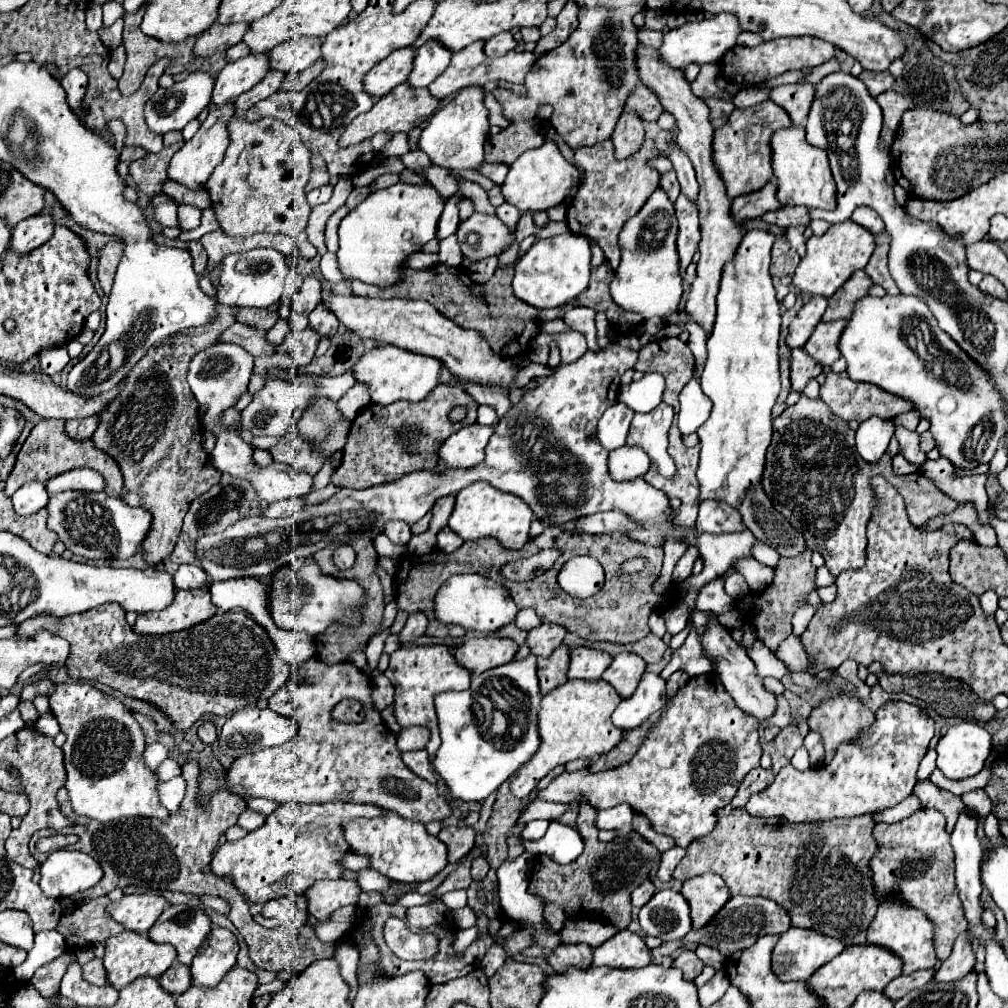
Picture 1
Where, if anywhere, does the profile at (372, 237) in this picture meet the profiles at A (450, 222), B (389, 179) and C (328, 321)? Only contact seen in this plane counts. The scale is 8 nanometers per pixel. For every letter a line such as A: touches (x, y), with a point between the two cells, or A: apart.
A: touches (439, 219)
B: touches (388, 186)
C: apart

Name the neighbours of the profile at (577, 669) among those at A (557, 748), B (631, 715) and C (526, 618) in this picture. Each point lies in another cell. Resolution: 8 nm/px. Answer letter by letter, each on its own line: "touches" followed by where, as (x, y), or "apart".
A: touches (584, 678)
B: apart
C: apart

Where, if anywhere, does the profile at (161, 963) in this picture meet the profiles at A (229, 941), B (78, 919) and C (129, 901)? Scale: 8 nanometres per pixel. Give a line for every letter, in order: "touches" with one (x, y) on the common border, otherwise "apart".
A: apart
B: touches (113, 935)
C: touches (136, 931)

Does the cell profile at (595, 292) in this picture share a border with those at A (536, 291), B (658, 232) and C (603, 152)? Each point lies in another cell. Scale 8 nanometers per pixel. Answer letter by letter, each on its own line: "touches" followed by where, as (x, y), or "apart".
A: touches (587, 285)
B: touches (611, 295)
C: touches (610, 264)

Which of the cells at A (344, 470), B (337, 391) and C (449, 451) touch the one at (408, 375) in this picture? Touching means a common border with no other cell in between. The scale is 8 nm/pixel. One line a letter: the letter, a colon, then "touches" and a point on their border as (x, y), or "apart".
A: touches (404, 399)
B: touches (354, 375)
C: apart

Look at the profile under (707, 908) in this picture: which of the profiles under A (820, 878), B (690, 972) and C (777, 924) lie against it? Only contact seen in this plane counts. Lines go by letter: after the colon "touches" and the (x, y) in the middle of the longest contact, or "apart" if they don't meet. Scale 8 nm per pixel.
A: touches (715, 874)
B: apart
C: touches (712, 916)

